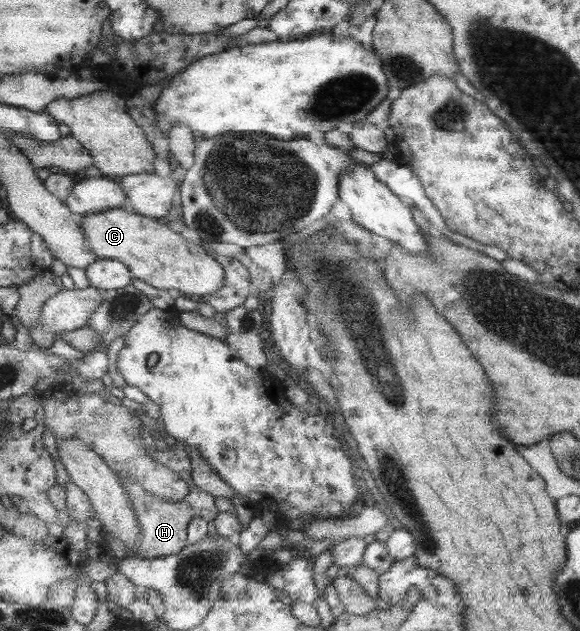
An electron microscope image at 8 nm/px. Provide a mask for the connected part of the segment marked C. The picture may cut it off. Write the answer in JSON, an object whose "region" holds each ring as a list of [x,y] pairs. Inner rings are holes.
{"region":[[[129,208],[89,213],[79,219],[87,244],[97,258],[122,261],[134,279],[145,281],[156,289],[175,289],[189,297],[211,295],[225,285],[225,267],[203,249],[202,243],[189,243],[183,235],[173,233],[156,219],[137,215]]]}

